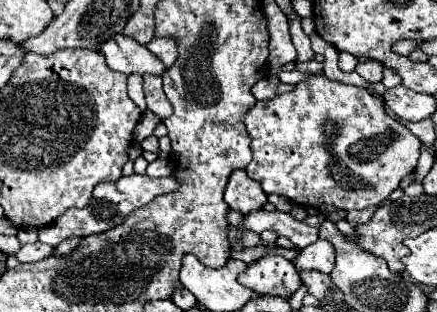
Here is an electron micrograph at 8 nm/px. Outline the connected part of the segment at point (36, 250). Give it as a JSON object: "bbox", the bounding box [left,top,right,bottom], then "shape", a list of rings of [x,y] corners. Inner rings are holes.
{"bbox":[17,243,53,263],"shape":[[[33,243],[33,245],[23,245],[19,251],[17,251],[17,259],[21,263],[35,263],[35,261],[41,261],[45,257],[49,257],[53,253],[53,247],[49,245],[43,245],[43,243]]]}

